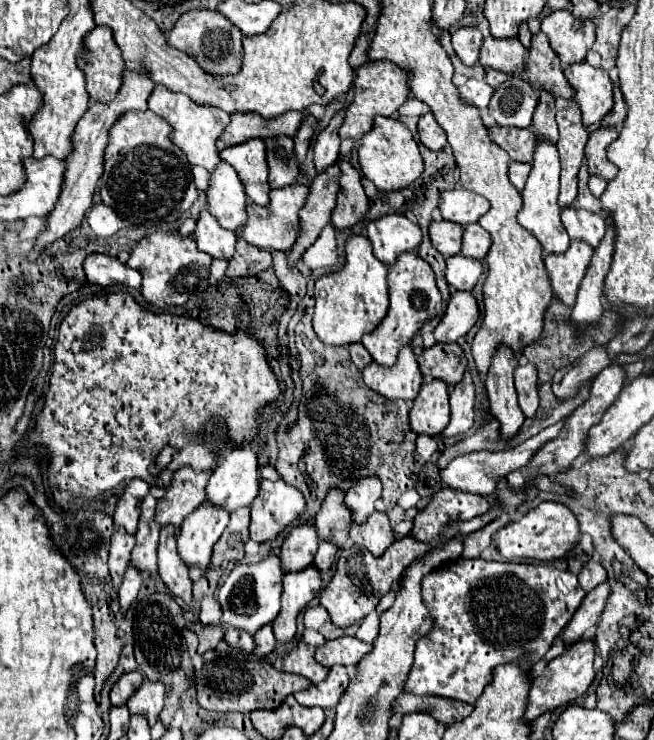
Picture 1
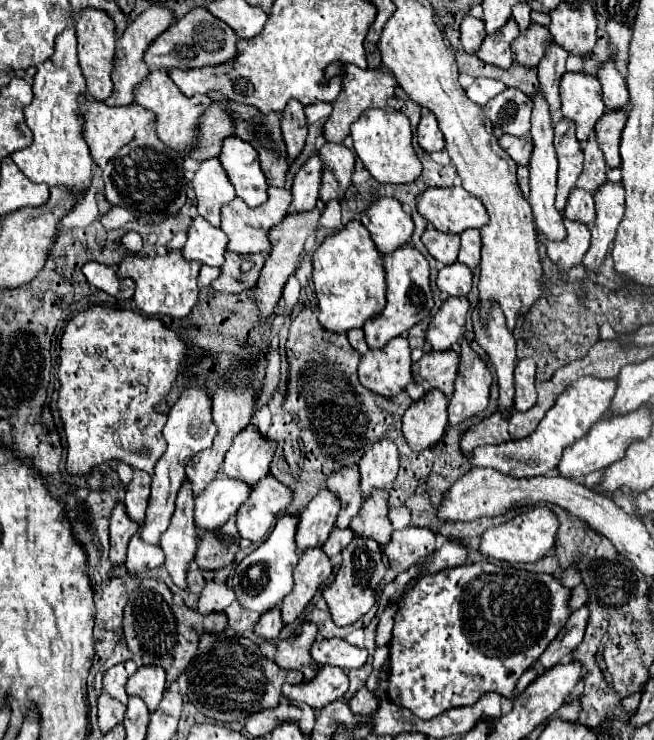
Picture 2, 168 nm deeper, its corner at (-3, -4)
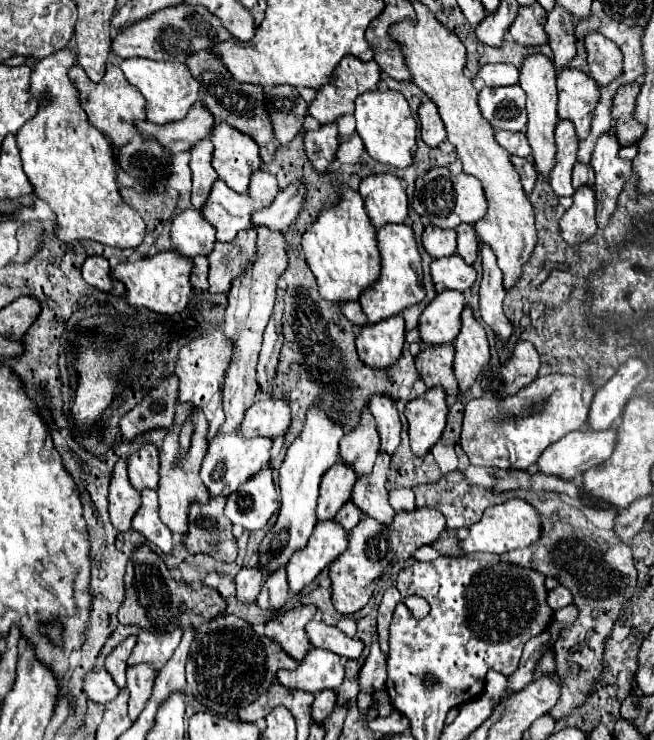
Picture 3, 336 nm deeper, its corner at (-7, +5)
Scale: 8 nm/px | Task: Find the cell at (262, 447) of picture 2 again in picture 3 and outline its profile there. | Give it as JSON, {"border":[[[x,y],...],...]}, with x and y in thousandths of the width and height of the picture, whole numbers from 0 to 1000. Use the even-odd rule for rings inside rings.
{"border":[[[399,541],[390,543],[365,576],[365,589],[375,595],[384,592],[411,592],[420,595],[445,573],[442,549],[436,541]]]}

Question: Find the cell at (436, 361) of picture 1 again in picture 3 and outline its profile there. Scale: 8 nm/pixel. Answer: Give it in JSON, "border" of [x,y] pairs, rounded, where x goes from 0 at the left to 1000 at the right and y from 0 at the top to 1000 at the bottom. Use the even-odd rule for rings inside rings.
{"border":[[[693,465],[650,468],[635,484],[638,503],[656,524],[677,522],[683,532],[699,532],[699,516],[693,508],[690,489],[693,489]]]}

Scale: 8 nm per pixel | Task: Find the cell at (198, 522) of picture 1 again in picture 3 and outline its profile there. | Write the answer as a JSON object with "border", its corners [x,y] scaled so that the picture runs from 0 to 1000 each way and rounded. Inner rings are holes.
{"border":[[[362,584],[329,586],[307,630],[307,649],[317,665],[323,670],[356,668],[369,654],[384,649],[411,624],[411,605],[414,605],[411,592],[387,592],[384,597],[372,597],[372,592],[362,589]]]}

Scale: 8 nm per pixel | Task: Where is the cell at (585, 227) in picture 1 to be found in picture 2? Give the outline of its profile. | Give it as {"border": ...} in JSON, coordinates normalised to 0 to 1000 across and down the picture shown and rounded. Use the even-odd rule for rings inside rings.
{"border":[[[876,255],[867,272],[867,280],[864,280],[864,293],[904,304],[910,299],[907,264],[891,255]]]}

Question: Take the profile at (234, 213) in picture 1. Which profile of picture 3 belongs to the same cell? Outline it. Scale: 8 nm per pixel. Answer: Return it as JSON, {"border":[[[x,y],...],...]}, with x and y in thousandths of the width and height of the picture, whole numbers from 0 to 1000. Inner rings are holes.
{"border":[[[310,189],[295,197],[292,203],[292,232],[295,232],[295,259],[292,259],[292,276],[295,281],[307,284],[323,262],[323,254],[329,243],[335,241],[329,235],[329,227],[323,222],[326,216],[326,195],[323,189]]]}

